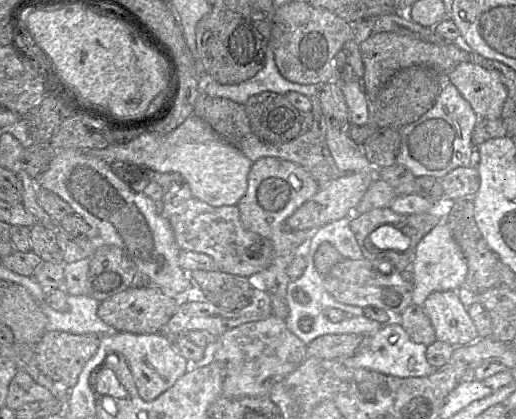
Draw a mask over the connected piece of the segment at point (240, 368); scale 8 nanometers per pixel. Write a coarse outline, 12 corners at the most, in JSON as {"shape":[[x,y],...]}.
{"shape":[[273,314],[216,337],[225,398],[269,397],[307,358]]}

